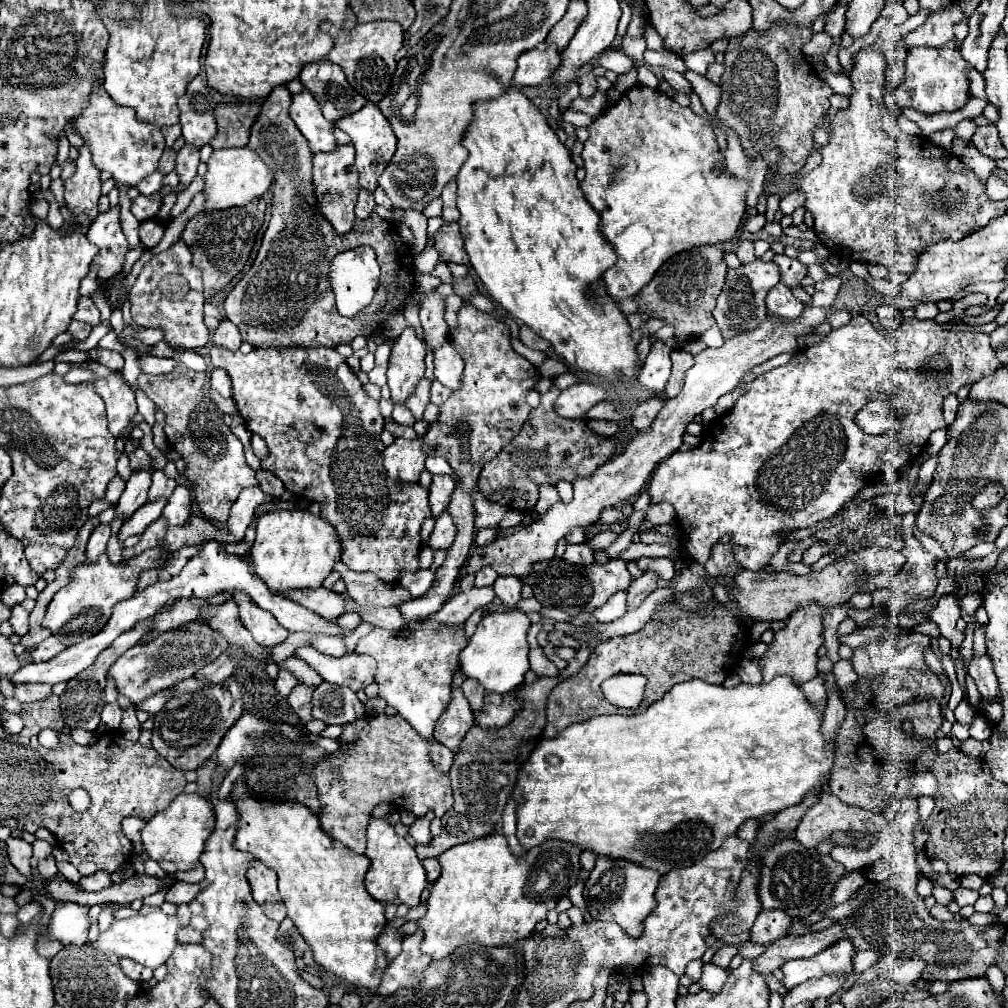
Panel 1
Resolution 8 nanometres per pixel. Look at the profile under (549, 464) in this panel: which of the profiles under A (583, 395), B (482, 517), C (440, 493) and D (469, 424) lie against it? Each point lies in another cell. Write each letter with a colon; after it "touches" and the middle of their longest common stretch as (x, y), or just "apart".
A: touches (561, 415)
B: touches (489, 499)
C: apart
D: touches (504, 447)

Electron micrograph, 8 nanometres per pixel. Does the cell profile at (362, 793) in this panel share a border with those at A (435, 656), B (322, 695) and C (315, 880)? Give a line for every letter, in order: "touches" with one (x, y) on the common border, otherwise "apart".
A: touches (413, 728)
B: touches (355, 720)
C: touches (336, 839)

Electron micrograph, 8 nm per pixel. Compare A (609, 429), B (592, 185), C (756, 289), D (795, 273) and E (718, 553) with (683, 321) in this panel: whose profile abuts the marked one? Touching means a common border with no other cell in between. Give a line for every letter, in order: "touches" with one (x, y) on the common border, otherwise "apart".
A: apart
B: touches (669, 258)
C: touches (717, 298)
D: apart
E: apart

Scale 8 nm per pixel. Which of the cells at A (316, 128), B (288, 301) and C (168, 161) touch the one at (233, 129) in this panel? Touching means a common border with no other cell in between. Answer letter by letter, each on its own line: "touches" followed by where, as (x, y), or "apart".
A: apart
B: touches (253, 122)
C: apart

